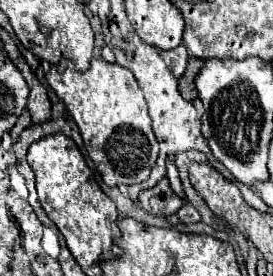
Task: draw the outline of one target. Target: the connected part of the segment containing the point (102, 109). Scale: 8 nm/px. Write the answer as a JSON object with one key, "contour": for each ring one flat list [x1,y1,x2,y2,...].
{"contour":[[92,58,90,68,80,72,70,60,62,60,50,66,46,82,78,124,86,152,96,164,104,184,130,186,148,180,158,158,158,140,152,132,152,120,148,116,144,94,128,68,108,64,102,58]]}

